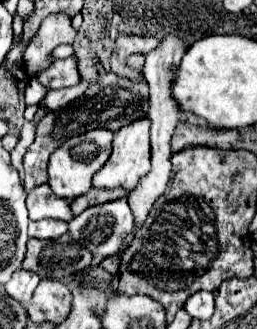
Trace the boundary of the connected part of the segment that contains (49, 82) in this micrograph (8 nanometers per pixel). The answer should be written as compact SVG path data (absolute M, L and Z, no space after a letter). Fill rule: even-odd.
M67 57L59 59L51 65L51 69L45 69L39 73L39 83L45 85L47 89L61 89L61 87L71 87L81 81L79 77L79 67L77 67L77 57Z

